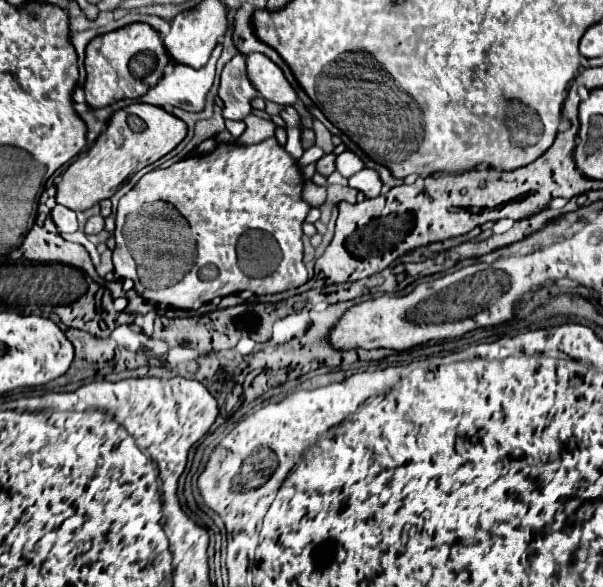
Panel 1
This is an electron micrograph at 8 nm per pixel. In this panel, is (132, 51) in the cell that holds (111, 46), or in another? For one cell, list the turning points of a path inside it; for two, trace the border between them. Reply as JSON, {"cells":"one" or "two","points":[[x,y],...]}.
{"cells":"one","points":[[119,55]]}

